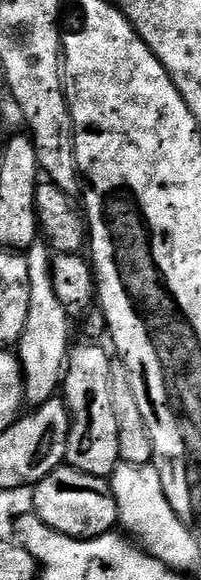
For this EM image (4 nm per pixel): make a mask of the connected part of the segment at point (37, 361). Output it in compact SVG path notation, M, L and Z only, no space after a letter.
M32 243L23 253L27 261L27 277L31 301L27 309L27 325L23 325L23 337L17 342L16 352L21 359L21 372L25 378L25 403L30 408L42 407L47 400L58 394L71 350L69 343L70 315L65 312L63 301L55 293L51 281L51 265L54 252L48 243Z

